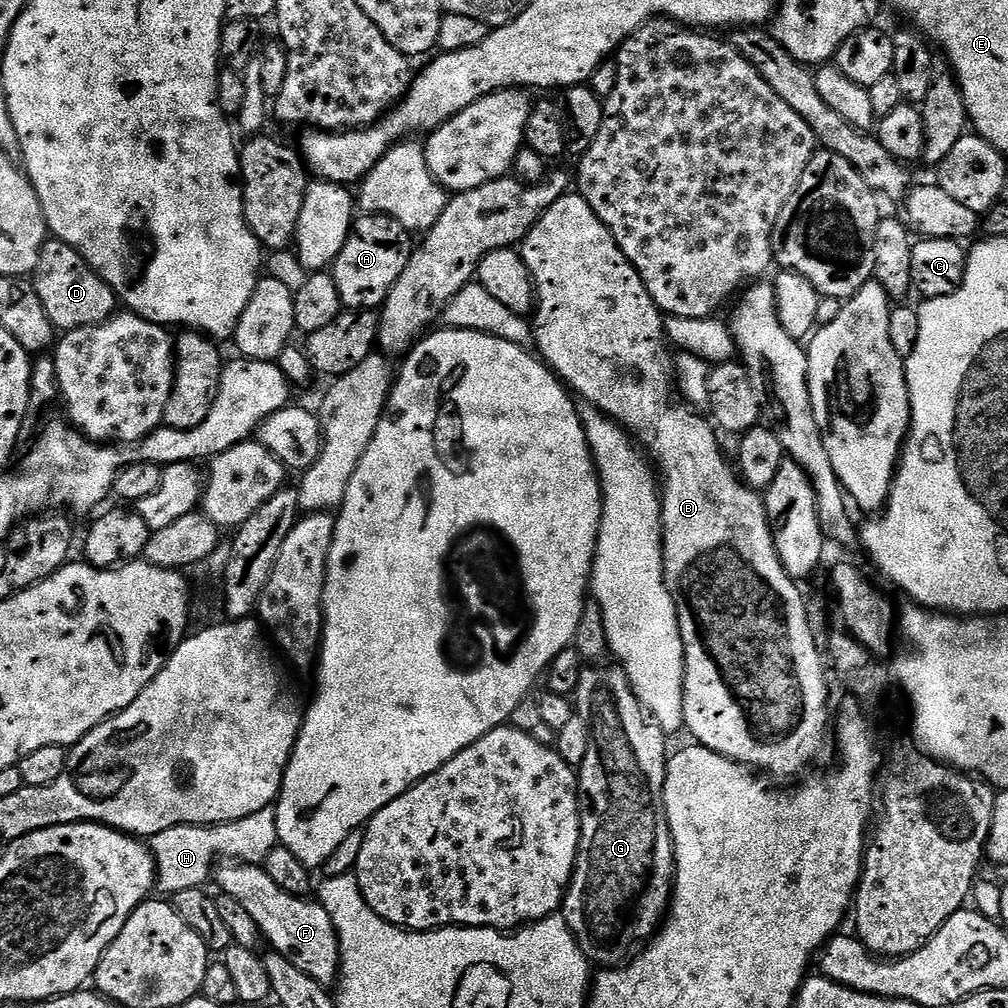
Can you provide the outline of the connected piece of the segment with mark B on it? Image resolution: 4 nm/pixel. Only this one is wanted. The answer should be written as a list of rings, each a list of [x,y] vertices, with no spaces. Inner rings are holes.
[[[569,194],[558,198],[558,202],[554,202],[554,206],[550,206],[550,210],[543,212],[540,221],[524,237],[518,251],[530,270],[532,283],[536,286],[534,348],[539,359],[543,360],[581,401],[584,399],[585,405],[604,413],[609,420],[615,420],[625,432],[635,437],[639,447],[646,453],[658,473],[664,581],[666,590],[676,607],[678,630],[682,634],[682,646],[684,647],[684,728],[686,732],[696,739],[693,741],[699,747],[709,748],[722,754],[726,759],[733,760],[736,764],[744,765],[749,770],[761,768],[762,771],[769,772],[776,780],[788,780],[791,776],[803,777],[809,771],[807,768],[819,758],[820,751],[824,748],[824,735],[827,732],[829,735],[830,732],[828,680],[824,677],[825,657],[822,655],[821,645],[820,648],[816,645],[816,636],[812,633],[811,622],[808,621],[808,608],[804,605],[803,594],[800,593],[801,585],[786,574],[786,570],[778,558],[778,550],[774,546],[772,528],[768,525],[768,512],[764,509],[761,493],[752,491],[738,475],[737,469],[733,465],[732,468],[728,465],[728,460],[724,457],[723,450],[720,449],[719,438],[721,439],[721,437],[718,435],[717,429],[707,419],[704,421],[696,413],[699,411],[695,407],[684,402],[675,404],[672,401],[674,364],[670,356],[668,360],[670,348],[664,335],[665,317],[650,298],[642,278],[634,270],[632,263],[626,259],[620,247],[614,242],[610,230],[598,218],[598,214],[594,214],[594,210],[590,210],[588,203],[579,194]]]

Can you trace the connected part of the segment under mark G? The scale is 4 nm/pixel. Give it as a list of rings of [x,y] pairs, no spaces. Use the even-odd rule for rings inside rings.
[[[596,666],[596,668],[589,671],[587,674],[581,676],[580,681],[578,682],[578,686],[576,687],[576,691],[574,693],[574,708],[579,715],[583,716],[585,720],[588,721],[588,729],[590,730],[590,734],[592,735],[592,741],[590,742],[590,750],[586,752],[586,758],[583,762],[580,763],[580,767],[578,769],[578,791],[580,794],[580,841],[578,842],[578,856],[576,858],[576,865],[574,866],[574,874],[572,875],[572,881],[570,882],[570,886],[566,890],[566,894],[564,895],[564,902],[562,905],[562,915],[564,921],[568,923],[568,928],[571,930],[573,936],[575,936],[576,941],[578,942],[578,946],[584,952],[584,956],[587,960],[589,960],[593,965],[596,966],[619,966],[625,961],[629,959],[639,949],[641,946],[648,943],[649,940],[652,939],[653,936],[656,935],[660,930],[660,925],[664,923],[666,919],[666,913],[670,907],[670,901],[672,899],[672,894],[674,891],[674,873],[676,871],[676,855],[672,853],[672,831],[668,828],[668,819],[666,818],[666,814],[664,813],[664,778],[666,776],[666,770],[668,769],[668,762],[670,759],[670,747],[668,748],[668,740],[669,737],[663,732],[661,728],[656,725],[655,720],[652,719],[651,716],[648,715],[647,712],[644,711],[642,705],[640,705],[640,699],[634,694],[634,690],[630,686],[630,682],[628,681],[628,675],[624,673],[623,668],[619,666],[613,666],[613,668],[600,668],[604,666]]]

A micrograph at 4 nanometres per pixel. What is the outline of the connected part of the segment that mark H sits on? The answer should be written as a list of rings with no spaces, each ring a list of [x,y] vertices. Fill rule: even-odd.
[[[275,807],[263,808],[258,810],[258,814],[250,814],[246,818],[225,824],[179,824],[150,837],[152,860],[156,863],[156,888],[164,891],[164,894],[204,888],[219,860],[260,866],[263,865],[266,854],[270,854],[270,850],[276,847],[278,822]]]

